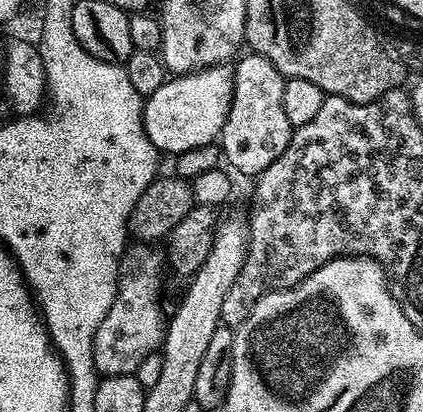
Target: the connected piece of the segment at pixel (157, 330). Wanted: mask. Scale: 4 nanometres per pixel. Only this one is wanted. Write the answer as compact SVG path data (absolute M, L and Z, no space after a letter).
M132 245L127 248L120 264L120 288L116 291L114 305L110 305L110 313L102 317L102 325L98 325L98 333L94 333L94 369L97 376L135 375L138 365L142 365L150 353L160 351L166 330L165 316L160 316L160 270L165 270L166 263L152 245Z

